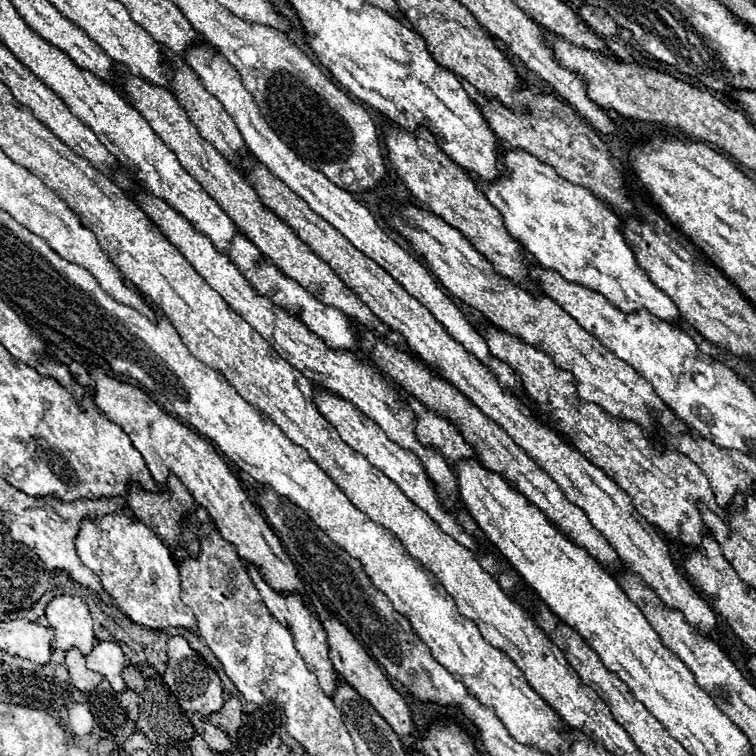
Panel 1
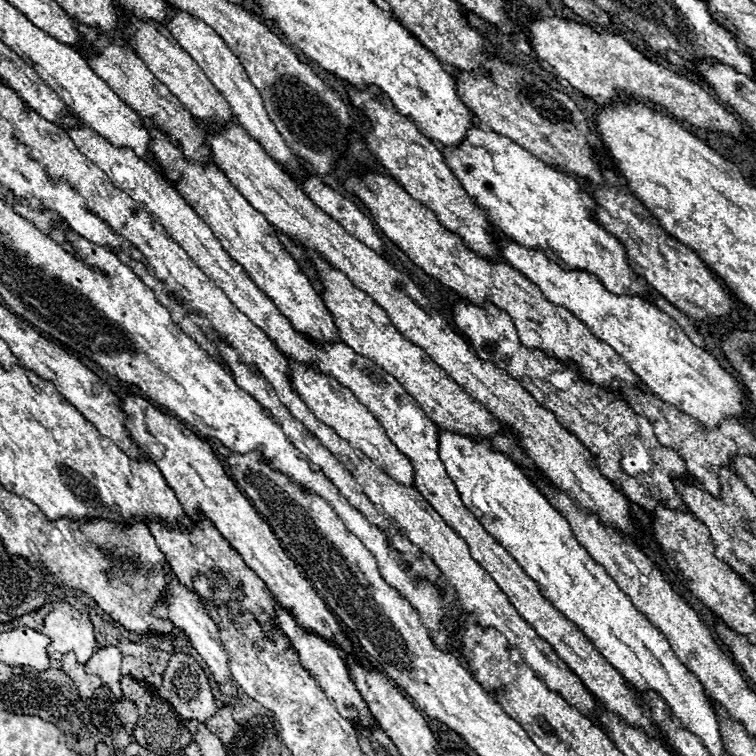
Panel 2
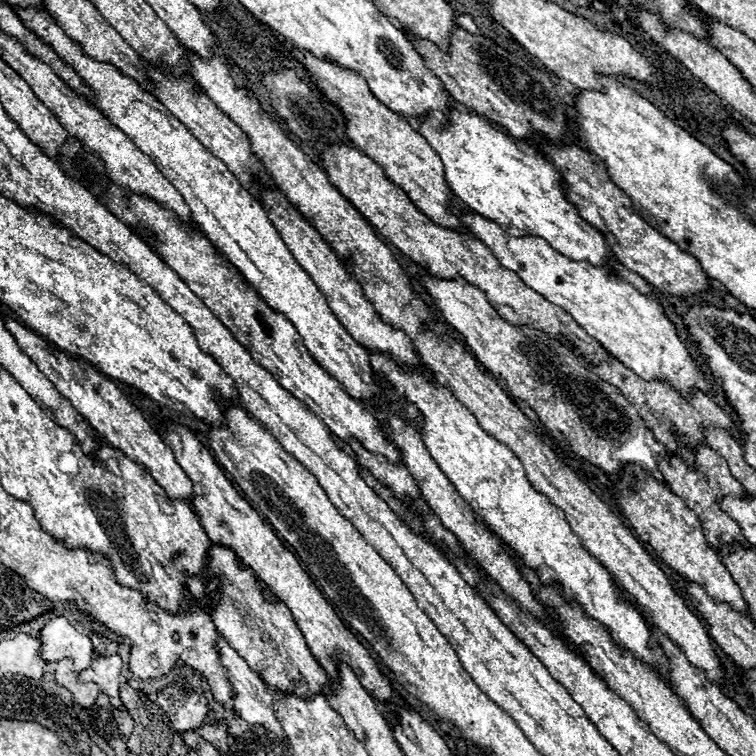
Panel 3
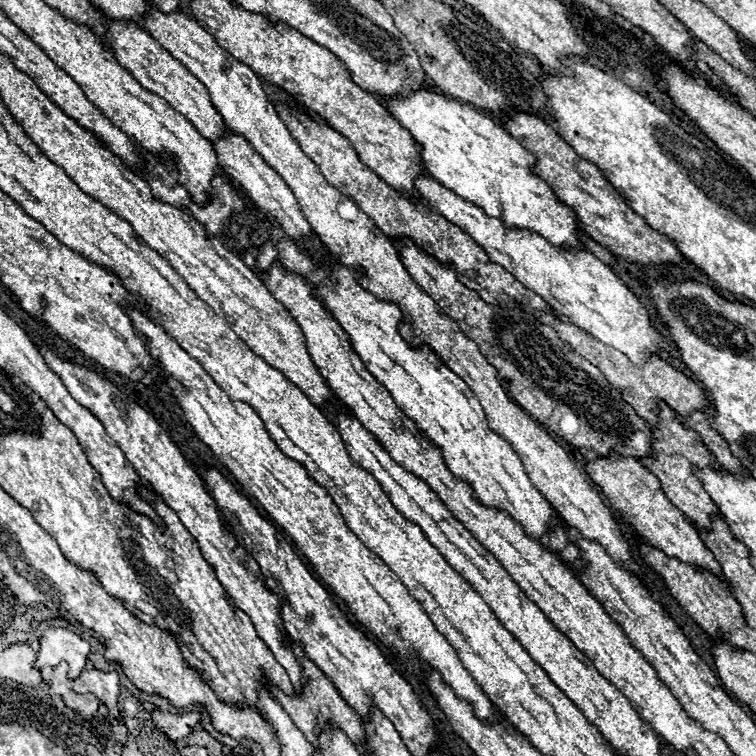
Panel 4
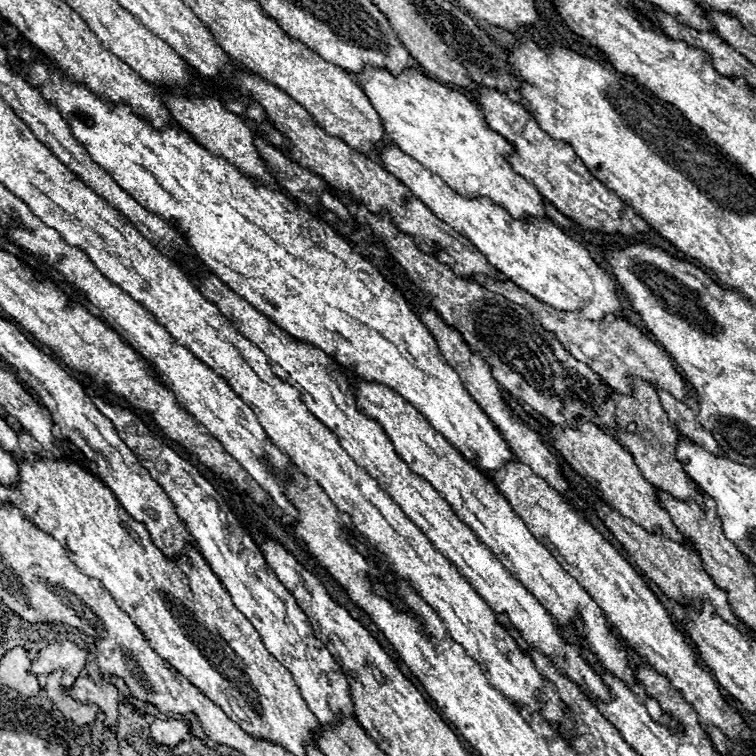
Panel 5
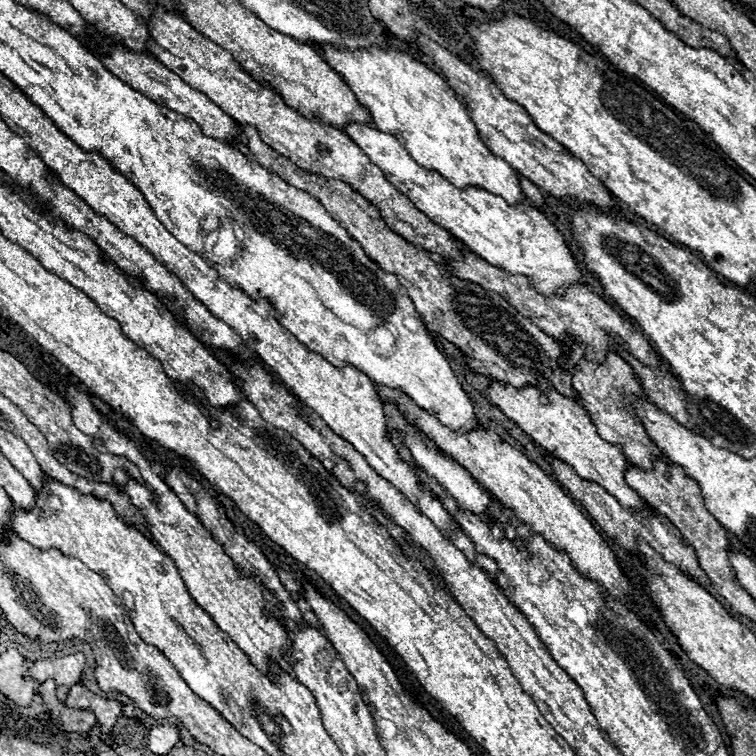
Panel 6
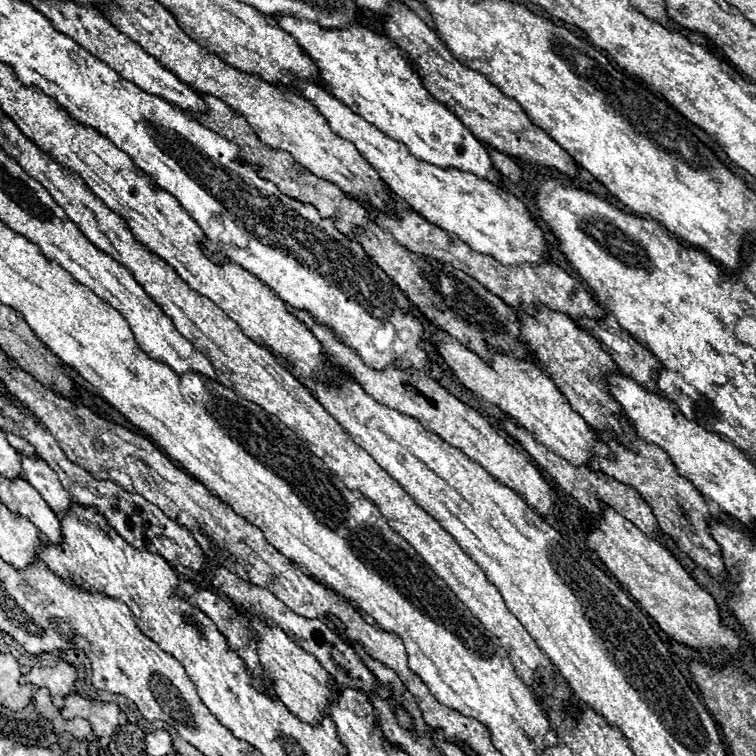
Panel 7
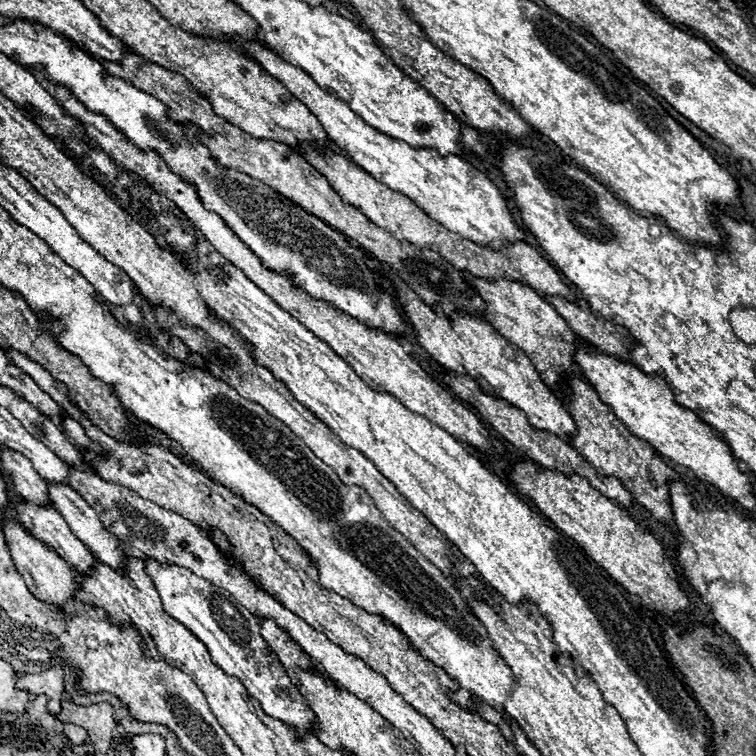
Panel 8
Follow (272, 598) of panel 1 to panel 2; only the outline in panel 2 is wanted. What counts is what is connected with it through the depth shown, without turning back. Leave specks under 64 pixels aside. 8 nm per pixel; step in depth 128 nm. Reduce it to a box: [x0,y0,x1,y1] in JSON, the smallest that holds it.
[276,604,380,728]

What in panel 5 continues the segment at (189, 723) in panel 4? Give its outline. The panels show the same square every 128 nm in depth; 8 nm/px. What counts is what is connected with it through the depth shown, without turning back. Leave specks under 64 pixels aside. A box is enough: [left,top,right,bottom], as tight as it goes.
[150,720,190,748]

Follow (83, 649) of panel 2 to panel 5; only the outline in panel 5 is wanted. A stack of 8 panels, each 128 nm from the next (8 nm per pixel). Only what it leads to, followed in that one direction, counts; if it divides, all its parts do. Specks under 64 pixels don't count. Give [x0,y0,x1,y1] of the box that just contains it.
[30,640,88,688]

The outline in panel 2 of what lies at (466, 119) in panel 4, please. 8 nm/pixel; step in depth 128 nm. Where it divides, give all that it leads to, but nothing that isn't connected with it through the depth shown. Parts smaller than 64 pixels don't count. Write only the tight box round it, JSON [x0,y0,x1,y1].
[440,126,652,298]

